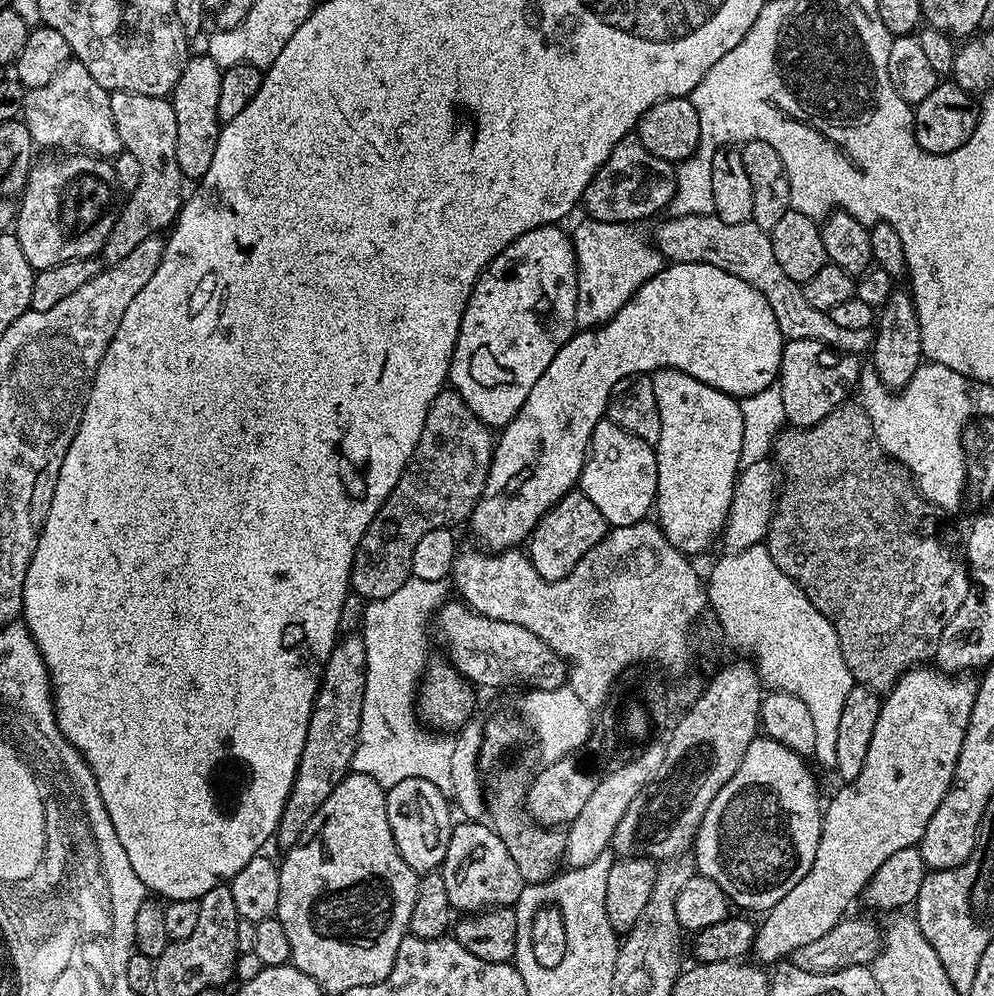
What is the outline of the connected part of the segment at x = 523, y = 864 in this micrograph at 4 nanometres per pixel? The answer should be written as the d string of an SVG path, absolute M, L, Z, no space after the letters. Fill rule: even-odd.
M485 784L482 794L484 804L488 807L490 827L498 834L498 838L502 838L502 842L506 842L506 850L510 850L510 858L514 858L514 866L518 866L524 881L532 886L545 883L557 871L556 863L561 863L565 833L544 826L524 828L520 806L526 798L520 794L520 784L516 784L516 788L512 788L512 784L508 784L508 788L504 788L504 784L500 784L500 788L496 788L496 784Z

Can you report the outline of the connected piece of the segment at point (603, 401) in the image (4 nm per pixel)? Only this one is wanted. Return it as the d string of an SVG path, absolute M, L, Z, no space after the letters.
M672 262L661 267L660 275L651 276L640 288L637 288L611 320L599 325L599 327L577 331L574 338L566 341L562 350L558 350L558 354L554 354L554 362L550 362L550 366L546 366L542 378L538 378L536 388L530 390L530 398L526 398L526 402L520 407L519 415L504 425L499 433L500 438L498 436L495 441L492 465L488 471L484 495L473 509L473 517L478 518L486 530L487 536L494 542L502 542L504 544L501 545L504 546L520 546L527 541L533 526L547 512L548 508L559 501L565 493L573 491L577 487L580 471L584 468L592 430L598 421L605 419L608 411L608 399L604 397L604 384L609 384L613 388L615 384L622 382L625 376L651 374L656 369L667 366L684 372L688 378L698 378L698 382L714 386L720 392L725 392L727 396L743 398L760 391L777 377L785 343L785 337L780 335L780 327L774 318L774 310L770 310L770 302L766 302L766 298L758 290L754 290L754 286L742 282L742 278L734 278L734 274L730 274L726 270L718 270L718 266L710 266L709 264L677 264Z

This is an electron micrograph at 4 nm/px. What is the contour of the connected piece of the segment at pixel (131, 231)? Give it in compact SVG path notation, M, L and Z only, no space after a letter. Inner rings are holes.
M113 92L107 100L106 107L112 117L112 128L124 143L123 151L132 152L142 165L142 178L127 197L128 201L125 204L123 201L108 236L108 243L102 249L102 256L113 266L126 258L126 254L132 253L138 242L146 242L146 238L163 233L163 228L167 229L180 215L185 197L180 196L182 177L176 157L177 130L171 99L137 92Z

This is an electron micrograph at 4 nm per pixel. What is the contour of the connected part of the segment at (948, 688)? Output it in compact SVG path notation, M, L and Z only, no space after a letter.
M912 666L888 689L880 705L874 734L870 734L870 748L866 750L862 770L856 780L840 786L844 788L838 789L836 797L829 804L827 801L823 809L820 841L811 870L786 898L767 909L764 928L762 924L756 933L754 956L757 961L787 957L796 947L814 942L834 930L836 924L845 919L844 911L855 902L856 895L873 883L873 876L886 858L898 850L919 845L930 818L934 818L934 810L938 810L952 785L958 754L966 738L978 687L977 681L968 676L971 675L953 674L936 666Z

